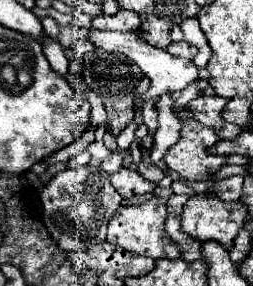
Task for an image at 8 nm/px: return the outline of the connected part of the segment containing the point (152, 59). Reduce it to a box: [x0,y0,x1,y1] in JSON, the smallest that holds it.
[87,29,199,99]

